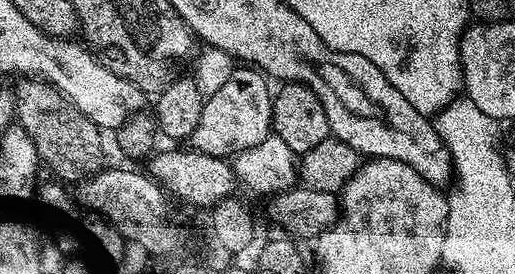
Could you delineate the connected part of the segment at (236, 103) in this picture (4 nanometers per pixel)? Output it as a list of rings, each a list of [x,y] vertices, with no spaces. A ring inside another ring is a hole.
[[[236,68],[231,72],[228,80],[203,101],[202,119],[192,136],[193,149],[229,159],[244,148],[256,148],[271,134],[274,124],[274,94],[269,84],[267,75],[257,68]]]

